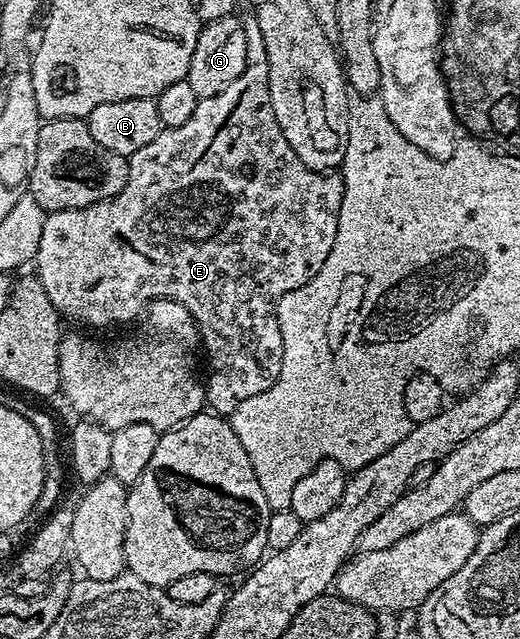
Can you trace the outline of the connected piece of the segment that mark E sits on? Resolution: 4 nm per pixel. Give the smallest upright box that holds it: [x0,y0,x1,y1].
[35,20,345,415]

